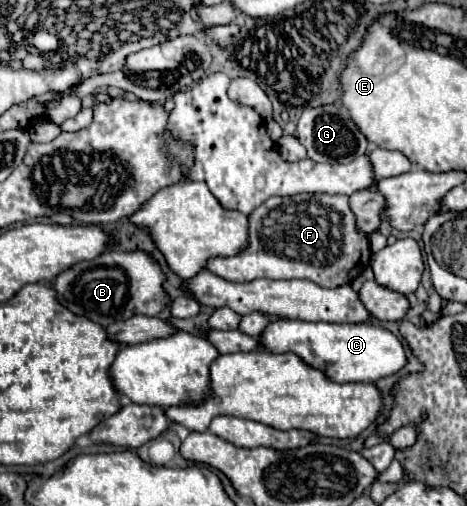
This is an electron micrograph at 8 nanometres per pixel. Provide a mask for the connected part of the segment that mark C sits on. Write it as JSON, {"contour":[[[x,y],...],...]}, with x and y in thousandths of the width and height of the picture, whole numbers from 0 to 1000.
{"contour":[[[597,630],[580,634],[555,670],[567,690],[585,698],[632,698],[666,725],[696,733],[700,745],[722,757],[812,753],[820,745],[854,737],[872,721],[863,678],[837,654],[790,638],[722,642]]]}

